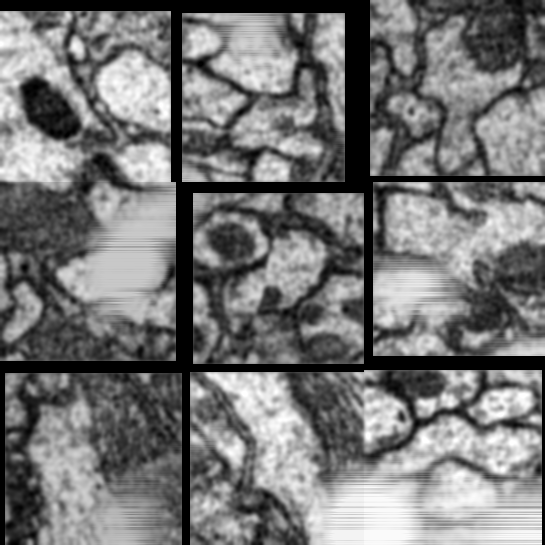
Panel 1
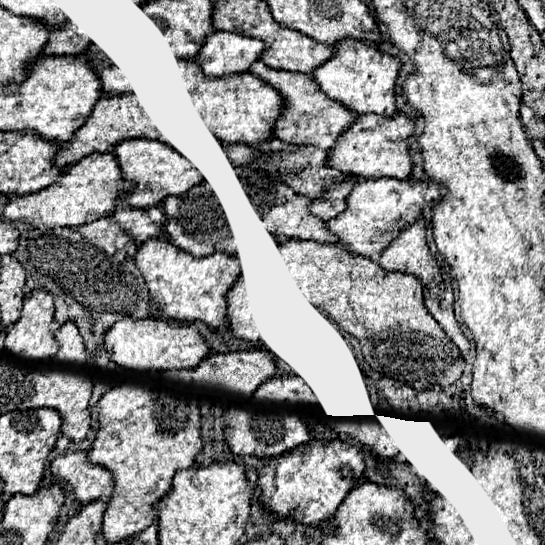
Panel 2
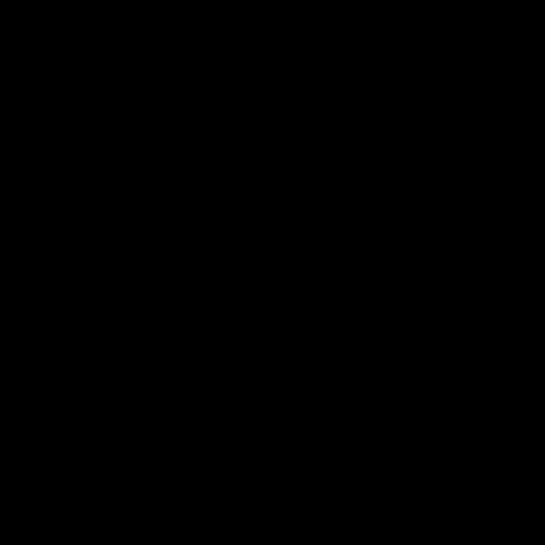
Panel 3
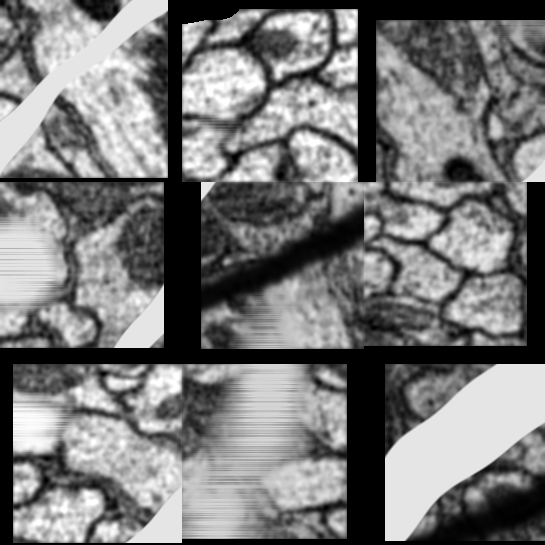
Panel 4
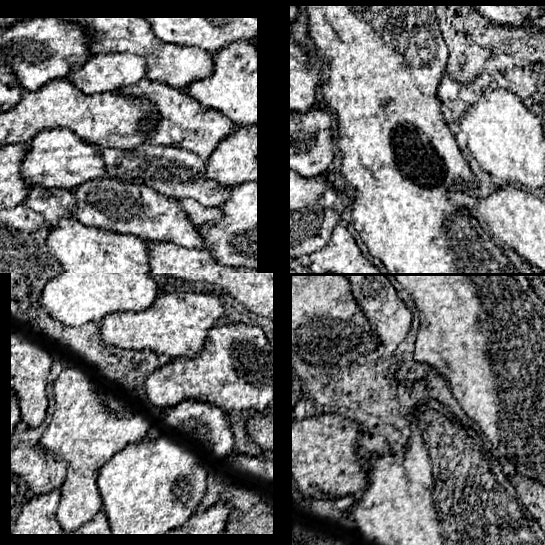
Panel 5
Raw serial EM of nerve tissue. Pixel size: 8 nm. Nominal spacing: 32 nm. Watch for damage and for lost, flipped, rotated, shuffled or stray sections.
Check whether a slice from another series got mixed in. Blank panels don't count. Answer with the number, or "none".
none

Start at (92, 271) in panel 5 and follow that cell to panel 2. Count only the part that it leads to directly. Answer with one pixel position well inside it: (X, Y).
(182, 289)

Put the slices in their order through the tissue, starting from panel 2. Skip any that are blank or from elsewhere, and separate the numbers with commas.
2, 4, 1, 5

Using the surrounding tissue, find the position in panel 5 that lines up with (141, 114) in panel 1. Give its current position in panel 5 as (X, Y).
(512, 166)

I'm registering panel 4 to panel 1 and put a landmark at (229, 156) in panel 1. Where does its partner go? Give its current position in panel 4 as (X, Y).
(437, 333)

